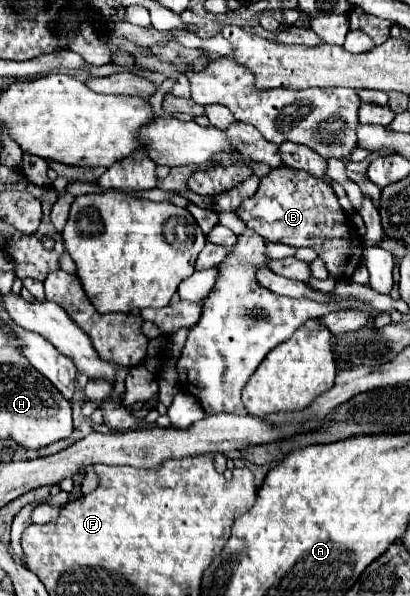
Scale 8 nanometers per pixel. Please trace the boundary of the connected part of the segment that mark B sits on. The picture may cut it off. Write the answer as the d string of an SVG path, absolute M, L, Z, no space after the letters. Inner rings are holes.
M287 167L271 169L269 175L261 177L257 193L245 199L235 213L265 241L315 249L319 259L325 261L329 277L335 277L337 281L349 281L361 263L359 235L355 233L355 229L351 231L347 215L341 209L331 185L305 171ZM355 251L357 265L353 265Z

